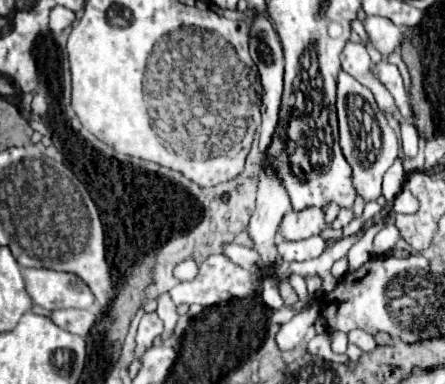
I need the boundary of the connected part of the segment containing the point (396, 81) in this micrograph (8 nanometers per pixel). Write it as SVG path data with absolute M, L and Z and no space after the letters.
M382 60L380 64L374 66L374 72L376 72L376 76L380 78L380 82L392 92L392 96L394 96L394 100L396 100L396 106L400 108L402 116L404 116L404 118L412 118L410 98L408 98L408 94L406 94L406 88L404 88L404 82L402 82L402 78L400 78L398 68L396 68L394 64Z

